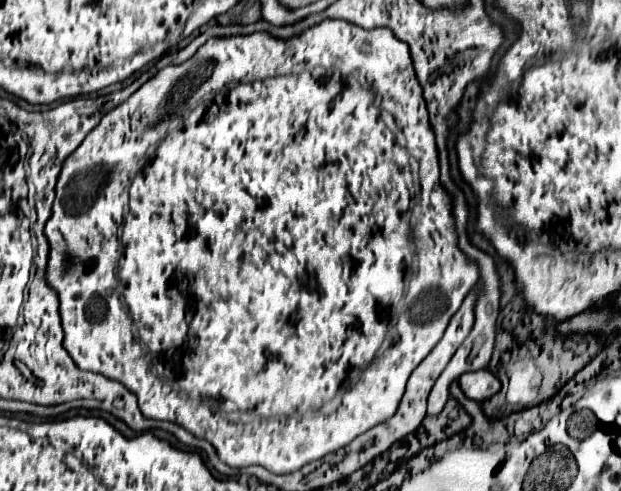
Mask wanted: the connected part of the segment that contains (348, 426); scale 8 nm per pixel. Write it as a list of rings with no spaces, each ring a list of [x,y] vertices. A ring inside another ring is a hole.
[[[327,18],[327,20],[323,20],[323,22],[319,22],[319,24],[311,26],[311,28],[305,28],[301,34],[297,34],[297,36],[293,36],[293,38],[287,38],[287,40],[275,38],[273,34],[269,34],[269,32],[265,32],[265,30],[253,32],[253,34],[247,34],[247,36],[211,38],[211,40],[207,40],[187,62],[183,62],[183,64],[179,64],[179,66],[165,66],[163,70],[159,70],[157,76],[153,76],[153,78],[151,78],[149,82],[145,82],[135,94],[131,94],[129,100],[125,100],[123,104],[119,104],[117,108],[113,108],[111,112],[107,112],[107,114],[101,118],[99,126],[95,126],[95,128],[87,134],[87,140],[83,140],[83,144],[79,144],[79,148],[77,148],[71,156],[67,156],[67,160],[63,162],[63,168],[61,168],[61,172],[59,172],[57,188],[55,188],[55,190],[57,190],[57,196],[55,196],[55,202],[53,202],[53,212],[51,212],[51,218],[49,218],[47,224],[45,224],[45,236],[47,236],[49,246],[51,246],[51,250],[49,250],[49,262],[47,262],[47,272],[45,272],[45,280],[47,280],[47,284],[57,292],[57,296],[59,296],[59,316],[61,316],[61,326],[63,326],[63,332],[65,332],[63,348],[67,350],[67,354],[73,358],[73,362],[75,362],[81,370],[91,370],[91,372],[103,374],[103,376],[107,376],[107,378],[111,378],[111,380],[117,380],[117,382],[125,384],[133,394],[137,394],[137,398],[139,398],[139,408],[141,408],[141,414],[143,414],[145,418],[169,420],[169,422],[173,422],[173,424],[179,424],[179,426],[187,428],[193,436],[209,440],[209,442],[217,448],[219,458],[221,458],[227,466],[231,466],[231,468],[245,468],[245,466],[259,464],[259,466],[263,466],[263,468],[267,468],[267,470],[271,470],[271,472],[275,472],[275,474],[291,474],[291,472],[303,468],[305,464],[309,464],[309,462],[313,462],[313,460],[319,460],[321,456],[325,456],[325,454],[329,454],[329,452],[335,452],[335,450],[343,448],[345,444],[349,444],[349,442],[351,442],[353,438],[357,438],[359,434],[363,434],[363,432],[371,430],[373,426],[377,426],[377,424],[385,422],[387,418],[391,418],[391,416],[397,412],[397,408],[399,408],[399,403],[405,392],[407,380],[409,380],[411,372],[421,364],[421,360],[431,352],[431,348],[435,348],[435,344],[443,338],[443,332],[447,330],[447,324],[449,324],[451,316],[459,310],[461,302],[465,300],[465,296],[471,292],[471,288],[473,288],[473,286],[477,284],[477,280],[479,280],[479,262],[473,260],[473,258],[469,258],[469,256],[459,248],[459,244],[457,244],[459,238],[457,238],[457,232],[455,232],[453,196],[447,192],[447,188],[441,184],[441,178],[439,178],[439,152],[437,152],[437,144],[435,144],[435,132],[433,132],[431,122],[429,122],[427,104],[425,104],[425,100],[423,100],[423,88],[421,88],[421,84],[419,84],[417,76],[415,76],[415,68],[413,68],[413,60],[411,60],[411,50],[407,48],[405,42],[395,40],[395,34],[393,34],[389,28],[365,30],[365,28],[359,28],[359,26],[355,26],[355,24],[351,24],[351,22],[345,22],[345,20],[331,20],[331,18]],[[335,60],[341,60],[343,64],[355,68],[357,74],[359,74],[365,82],[371,82],[373,88],[375,88],[375,92],[379,92],[379,94],[383,96],[381,108],[383,108],[383,110],[389,110],[391,114],[395,114],[397,124],[399,124],[401,130],[405,132],[407,148],[399,146],[397,140],[395,140],[395,134],[385,126],[385,122],[383,122],[383,118],[381,118],[381,108],[377,106],[377,98],[375,98],[375,94],[371,92],[371,88],[369,88],[367,84],[361,84],[361,82],[359,82],[355,76],[351,76],[351,74],[349,74],[349,76],[343,76],[343,74],[339,74],[339,72],[327,72],[327,74],[323,74],[323,76],[317,76],[317,72],[311,70],[311,68],[295,70],[295,68],[299,68],[299,64],[311,64],[313,68],[315,68],[315,64],[319,64],[319,68],[323,68],[323,72],[325,72],[325,70],[331,70],[331,66],[333,66]],[[157,130],[165,130],[165,132],[167,132],[167,136],[163,136],[163,140],[161,140],[159,144],[157,144]],[[407,150],[411,152],[413,158],[419,160],[419,166],[421,166],[419,170],[421,170],[421,212],[423,212],[423,214],[413,222],[413,236],[411,236],[411,216],[413,216],[413,208],[415,208],[415,202],[413,202],[413,198],[415,198],[415,186],[413,186],[411,166],[409,166],[409,158],[411,158],[411,156],[409,156]],[[117,228],[121,228],[121,244],[123,244],[123,246],[121,246],[121,252],[123,252],[123,254],[119,254],[121,258],[117,258],[117,254],[115,254],[115,256],[111,254],[111,246],[115,246],[115,242],[119,244],[119,230],[117,230]],[[85,246],[101,246],[101,250],[95,250],[97,254],[91,254],[91,256],[87,258],[87,262],[85,262]],[[415,246],[417,246],[417,256],[419,256],[419,276],[415,276],[415,278],[411,280],[411,284],[409,284],[409,288],[407,288],[407,294],[405,294],[405,268],[407,268],[407,264],[409,264],[409,262],[413,260],[413,256],[415,256]],[[401,300],[403,300],[403,304],[401,304],[401,314],[399,314],[399,322],[397,322],[397,330],[399,330],[399,338],[401,338],[401,340],[399,340],[399,344],[397,344],[395,348],[387,350],[381,358],[375,358],[377,350],[379,350],[381,344],[383,344],[385,332],[389,330],[388,321],[391,317],[387,312],[387,306],[391,308],[391,304],[397,304],[397,302],[401,302]],[[131,326],[137,328],[139,342],[147,348],[149,354],[145,354],[145,352],[143,352],[143,346],[135,342],[135,336],[131,334],[131,332],[133,332]],[[191,404],[199,404],[199,410],[191,408]]]

